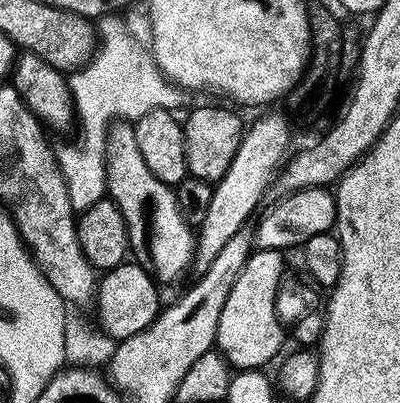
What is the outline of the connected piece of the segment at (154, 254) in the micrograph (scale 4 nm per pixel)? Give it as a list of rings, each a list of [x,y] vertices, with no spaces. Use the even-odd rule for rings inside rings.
[[[113,122],[108,128],[104,153],[106,195],[120,210],[124,223],[128,226],[131,250],[135,254],[137,251],[138,254],[145,255],[152,262],[151,270],[161,284],[178,282],[193,266],[197,236],[194,234],[193,224],[186,221],[178,205],[175,190],[169,184],[158,181],[154,173],[150,173],[150,165],[146,165],[142,149],[138,149],[136,128],[131,122]]]

